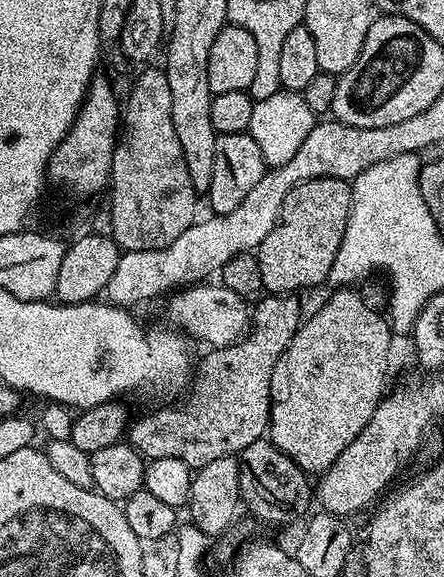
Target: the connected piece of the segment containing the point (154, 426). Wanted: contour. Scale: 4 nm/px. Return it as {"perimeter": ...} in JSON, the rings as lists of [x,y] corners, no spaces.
{"perimeter":[[[264,294],[254,304],[253,318],[247,334],[232,347],[208,350],[208,355],[200,363],[198,360],[197,370],[186,392],[187,403],[181,404],[176,411],[151,411],[148,415],[141,416],[136,423],[134,420],[125,432],[126,442],[130,443],[133,449],[137,449],[137,453],[142,455],[144,460],[177,457],[177,461],[185,461],[185,465],[198,469],[221,457],[237,457],[243,452],[245,445],[253,445],[253,441],[264,438],[271,425],[271,374],[281,353],[285,353],[289,341],[293,341],[305,315],[297,300],[295,295]]]}

